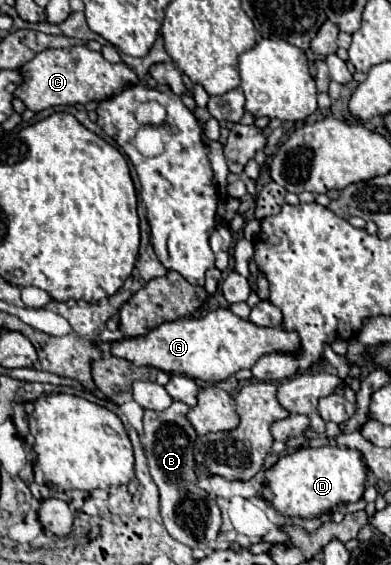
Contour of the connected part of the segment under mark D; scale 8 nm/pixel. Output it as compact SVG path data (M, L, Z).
M303 446L281 456L269 470L265 470L265 484L273 494L269 502L279 514L295 518L317 518L335 508L345 510L349 502L357 502L363 496L365 480L367 476L361 454L339 446Z

